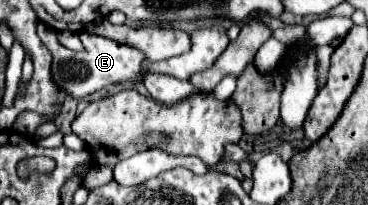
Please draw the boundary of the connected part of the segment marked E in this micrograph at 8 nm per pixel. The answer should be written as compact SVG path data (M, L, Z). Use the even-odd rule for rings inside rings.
M39 23L37 25L37 35L43 41L43 45L47 45L47 49L51 49L55 61L53 61L53 77L59 83L59 87L63 89L63 93L73 95L75 99L87 97L107 85L113 83L123 83L123 81L131 81L137 75L141 75L141 63L143 63L143 53L127 47L127 45L119 45L107 37L99 37L99 35L91 35L91 33L81 33L81 41L85 45L83 53L73 53L69 49L65 49L51 27Z

